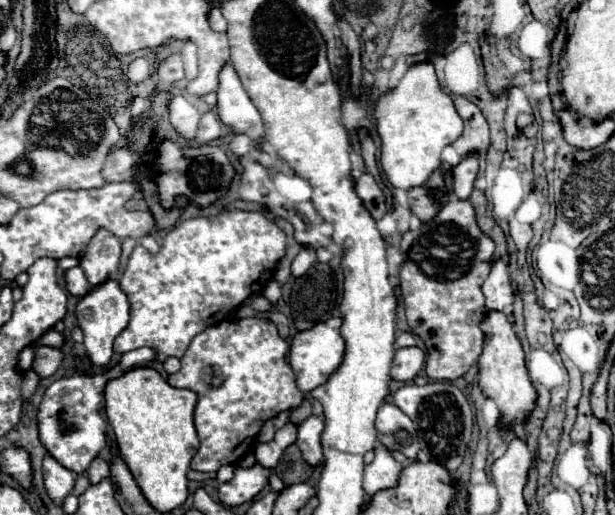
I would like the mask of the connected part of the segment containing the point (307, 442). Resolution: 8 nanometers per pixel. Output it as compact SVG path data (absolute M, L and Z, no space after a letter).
M309 416L299 424L299 438L297 446L303 452L303 458L311 466L319 466L323 462L323 450L321 450L321 432L323 432L323 420L317 416Z

